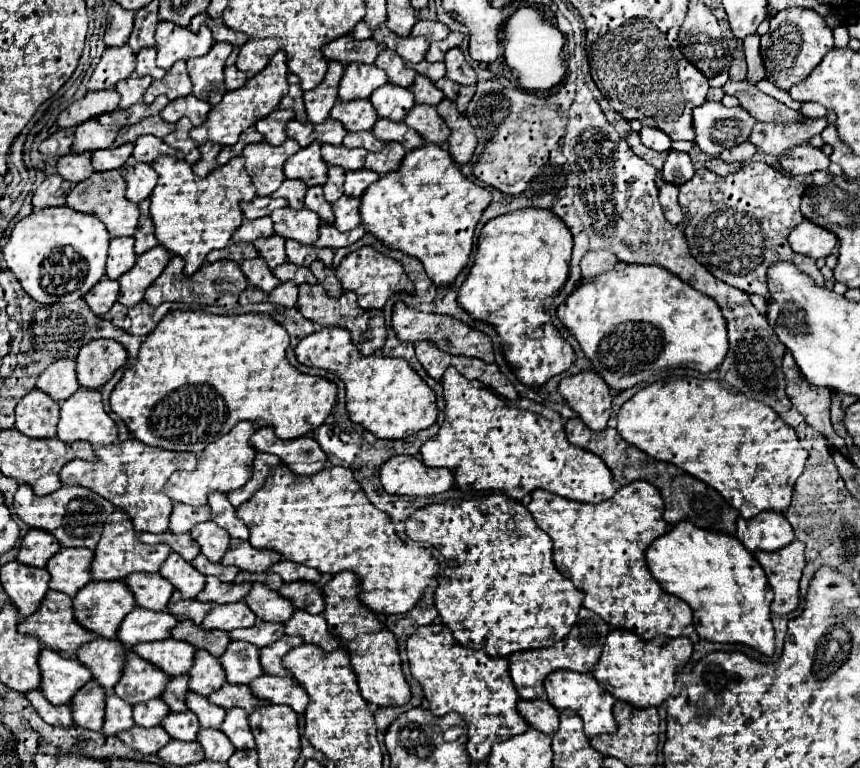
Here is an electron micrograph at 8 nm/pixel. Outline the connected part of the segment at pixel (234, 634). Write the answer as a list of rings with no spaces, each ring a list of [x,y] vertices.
[[[258,621],[254,627],[230,631],[228,637],[232,641],[246,641],[246,643],[252,643],[256,647],[266,647],[272,641],[278,641],[280,637],[284,637],[284,625],[274,625],[274,623]]]

